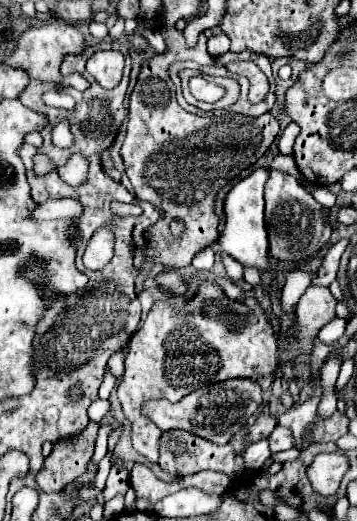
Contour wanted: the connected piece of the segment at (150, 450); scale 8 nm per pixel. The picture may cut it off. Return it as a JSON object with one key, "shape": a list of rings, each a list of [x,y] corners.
{"shape":[[[202,280],[192,298],[184,304],[174,304],[174,296],[166,294],[154,302],[146,320],[132,334],[124,354],[124,378],[118,384],[118,400],[126,420],[132,424],[132,444],[150,462],[158,462],[160,428],[140,414],[146,400],[166,398],[178,402],[192,390],[222,382],[228,378],[258,378],[274,372],[276,364],[298,354],[312,352],[312,340],[318,330],[328,324],[336,312],[336,300],[324,286],[310,286],[296,308],[296,334],[284,344],[278,342],[272,324],[266,320],[262,306],[252,298],[250,302],[232,300],[214,280]]]}

